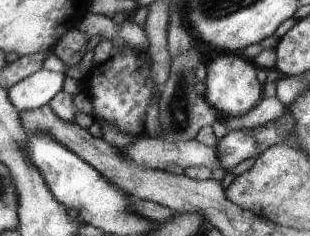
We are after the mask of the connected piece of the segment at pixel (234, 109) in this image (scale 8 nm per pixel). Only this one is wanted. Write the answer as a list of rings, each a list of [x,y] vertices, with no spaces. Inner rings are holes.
[[[220,53],[216,54],[210,62],[208,62],[206,72],[201,76],[201,80],[205,85],[205,102],[218,112],[219,118],[223,120],[235,116],[240,116],[244,112],[248,112],[262,94],[262,86],[256,80],[256,70],[250,64],[250,60],[242,60],[240,54]]]

